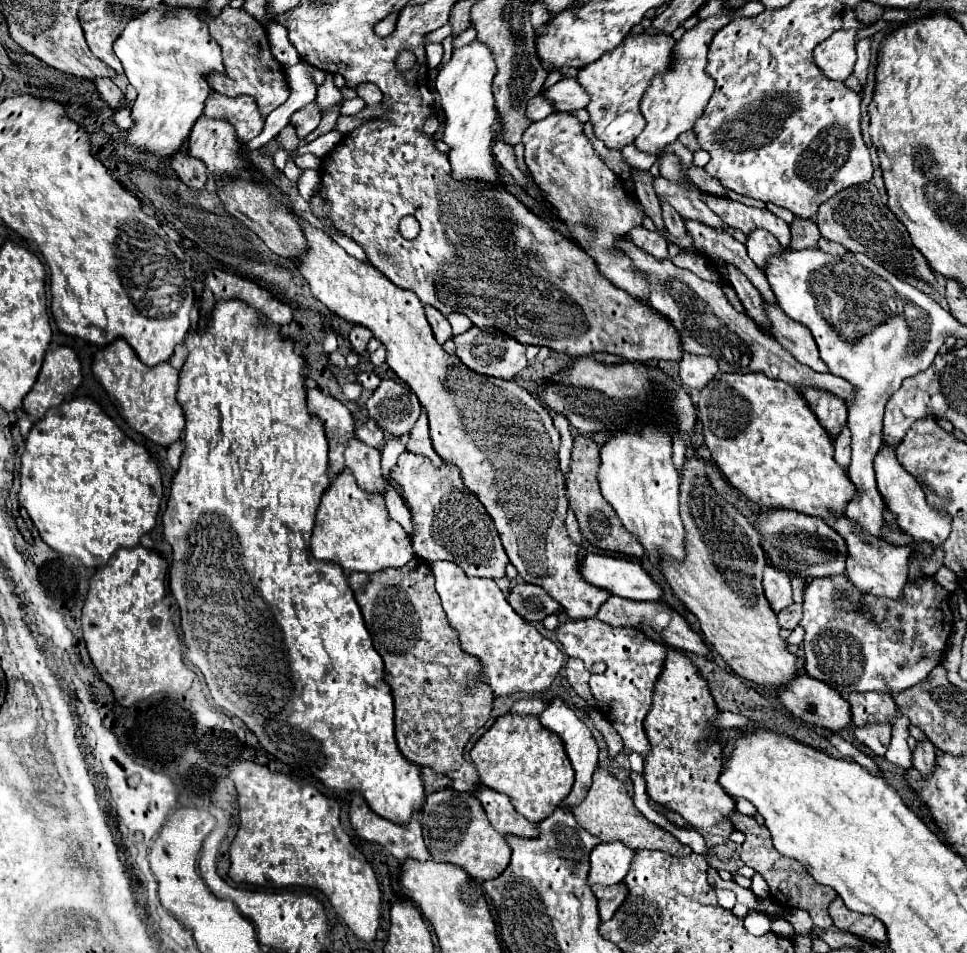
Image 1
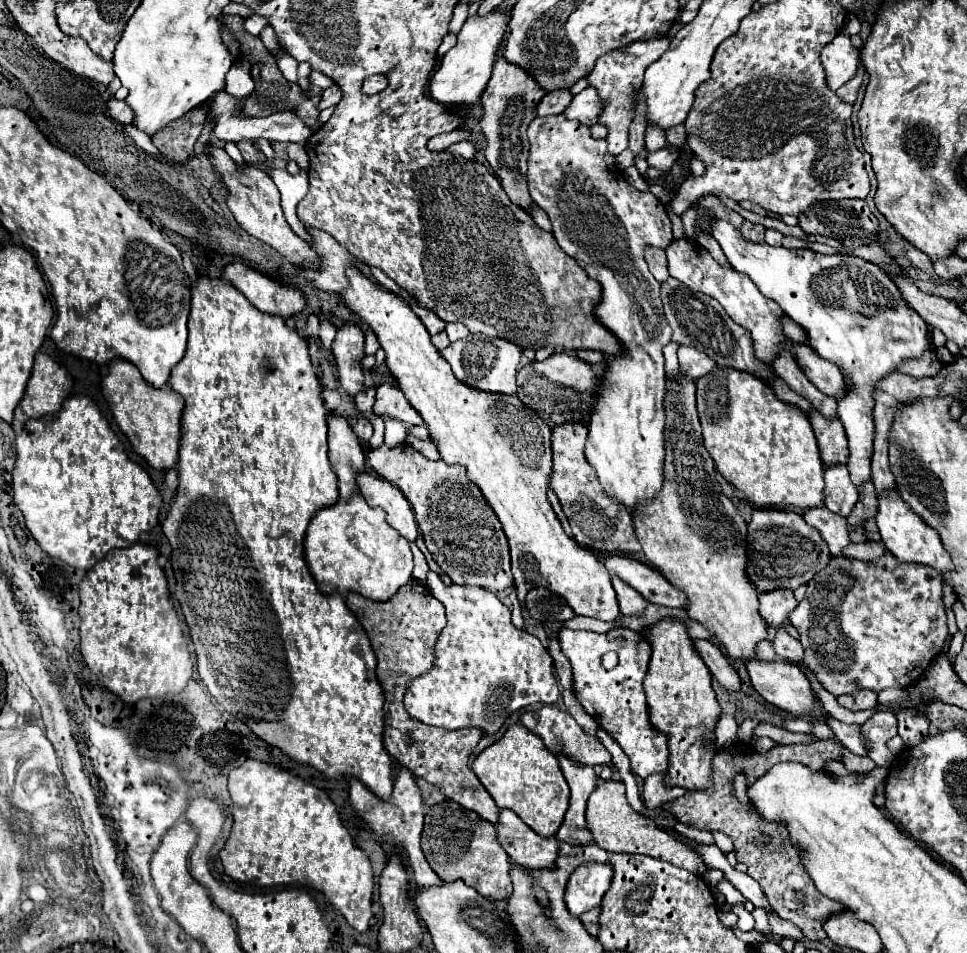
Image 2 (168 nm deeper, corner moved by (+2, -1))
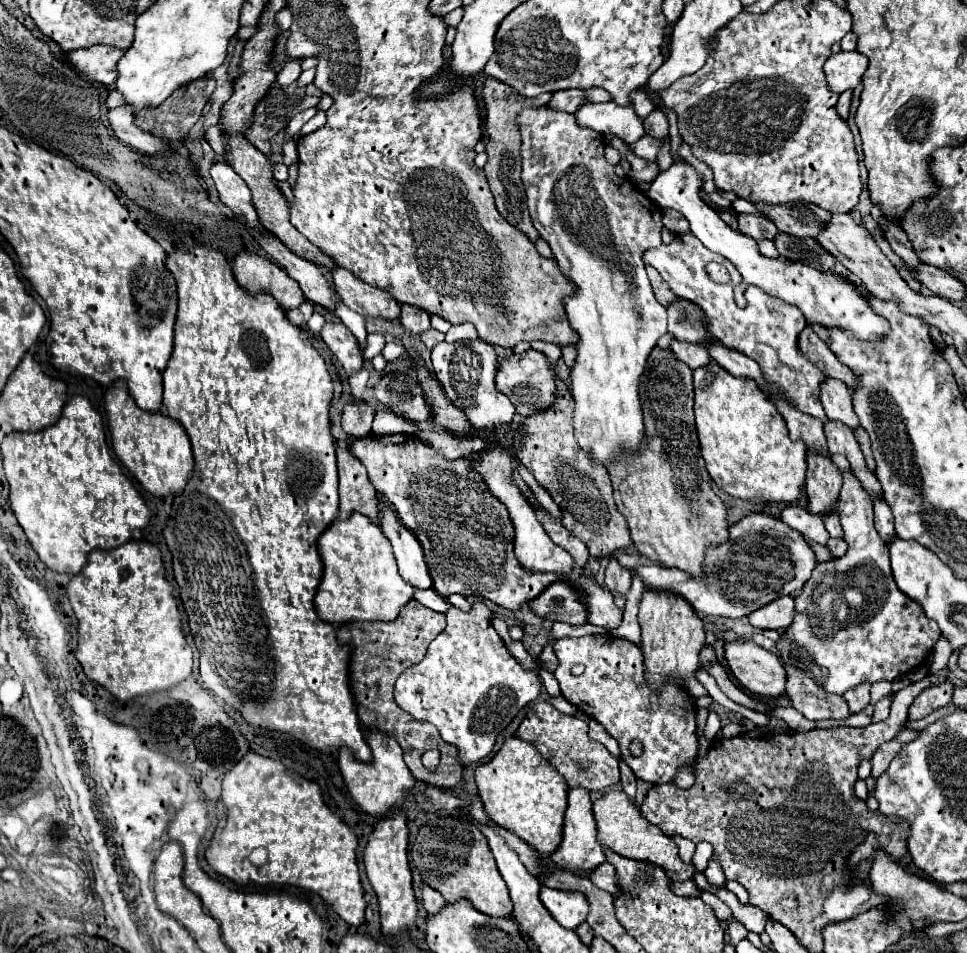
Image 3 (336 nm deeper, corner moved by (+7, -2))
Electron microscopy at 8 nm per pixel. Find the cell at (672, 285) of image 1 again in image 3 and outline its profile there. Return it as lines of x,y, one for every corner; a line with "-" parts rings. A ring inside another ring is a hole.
676,297
676,301
672,301
666,309
668,309
668,333
674,339
708,347
708,343
714,337
704,325
706,317
700,305
686,301
682,297

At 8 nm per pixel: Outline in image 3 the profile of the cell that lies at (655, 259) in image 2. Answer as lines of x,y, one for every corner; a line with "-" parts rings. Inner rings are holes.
646,265
646,273
648,273
648,279
650,279
650,283
652,283
652,289
654,289
656,299
658,299
660,303
664,303
664,305
672,303
676,295
670,291
668,283
660,277
660,273
656,273
656,269
654,269
652,265

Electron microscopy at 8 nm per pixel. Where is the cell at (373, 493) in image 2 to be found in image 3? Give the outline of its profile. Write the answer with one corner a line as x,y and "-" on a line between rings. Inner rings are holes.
378,499
378,509
380,509
380,529
394,549
400,575
418,589
432,587
432,577
416,535
410,533
408,527
404,527
396,511
384,499

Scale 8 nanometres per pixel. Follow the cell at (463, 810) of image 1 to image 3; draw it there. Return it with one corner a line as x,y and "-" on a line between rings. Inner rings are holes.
456,815
454,827
440,827
432,823
422,825
410,853
412,853
414,865
422,875
422,881
438,889
448,903
462,897
462,899
468,899
478,911
490,917
506,917
512,913
508,887
500,877
500,871
496,867
488,841
484,833
476,825
472,825
472,821
468,821
466,817
-
444,869
452,873
444,875

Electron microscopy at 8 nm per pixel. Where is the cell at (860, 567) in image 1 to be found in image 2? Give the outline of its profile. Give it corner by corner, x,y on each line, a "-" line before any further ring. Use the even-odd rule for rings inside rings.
817,506
803,512
803,520
817,528
821,538
827,542
831,556
839,556
841,550
849,544
849,530
847,530
847,518
837,516
829,512
825,506

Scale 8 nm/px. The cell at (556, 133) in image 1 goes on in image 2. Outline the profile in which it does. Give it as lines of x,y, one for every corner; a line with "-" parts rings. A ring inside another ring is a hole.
559,114
559,116
545,116
545,118
535,118
531,124
529,124
529,142
531,142
531,150
529,150
529,172
527,172
527,182
529,182
529,192
531,192
531,198
533,202
547,212
551,224
553,224
553,236
557,240
557,244
563,248
565,254
569,254
587,274
589,278
597,280
599,286
601,286
601,300
599,304
595,306
595,314
597,314
597,320
613,334
613,336
619,336
619,342
621,342
621,354
613,354
613,356
607,356
603,354
605,358
605,372
601,374
601,386
597,390
597,400
595,400
595,406
593,406
593,412
591,412
591,420
589,420
589,434
587,434
587,442
585,442
585,456
587,456
587,462
593,466
593,470
597,472
599,476
599,482
601,486
605,488
605,492
615,498
619,504
623,504
629,512
633,512
635,504
639,502
649,502
659,490
661,490
661,480
663,480
663,460
665,460
665,448
663,448
663,426
665,426
665,412
663,412
663,396
665,396
665,368
663,368
663,346
667,346
671,342
671,328
669,328
669,322
665,320
665,314
663,314
663,304
661,304
661,298
659,298
659,282
653,278
653,274
649,272
647,268
647,262
643,258
643,252
647,246
657,246
657,248
667,248
671,242
673,242
673,234
671,234
671,222
669,222
669,216
667,216
667,208
647,190
647,192
641,192
637,188
633,188
621,174
621,170
617,168
615,164
615,158
609,154
607,150
607,142
605,140
595,140
591,136
591,130
583,124
577,124
575,120
569,120
565,114

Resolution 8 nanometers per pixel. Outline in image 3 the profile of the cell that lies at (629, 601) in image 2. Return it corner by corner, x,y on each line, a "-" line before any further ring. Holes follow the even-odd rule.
612,557
608,567
606,567
606,579
604,579
606,587
610,591
616,591
620,595
628,595
630,591
630,585
632,585
632,573
624,567
618,565
618,561

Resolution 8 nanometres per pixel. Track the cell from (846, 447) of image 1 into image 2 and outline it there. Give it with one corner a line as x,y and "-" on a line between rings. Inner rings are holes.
831,466
825,472
825,506
839,514
839,516
849,516
851,508
855,506
859,494
855,484
849,480
849,470
847,466

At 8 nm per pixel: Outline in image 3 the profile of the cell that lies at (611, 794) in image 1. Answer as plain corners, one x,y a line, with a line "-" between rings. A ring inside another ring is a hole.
610,789
606,793
602,793
596,801
594,801
594,819
596,819
596,827
598,827
598,843
602,847
608,847
612,851
616,851
622,857
630,857
630,859
638,859
638,861
650,861
656,865
662,865
664,869
668,869
670,877
674,881
686,881
692,879
694,869
678,857
678,847
676,843
664,835
656,825
652,825
648,819
642,817
640,809
628,801
626,793
620,789

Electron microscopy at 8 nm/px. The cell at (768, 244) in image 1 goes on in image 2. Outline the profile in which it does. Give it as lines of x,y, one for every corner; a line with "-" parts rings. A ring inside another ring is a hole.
745,220
743,226
741,226
741,234
747,240
751,240
751,242
763,242
763,238
765,238
765,226
763,224
753,224
753,222

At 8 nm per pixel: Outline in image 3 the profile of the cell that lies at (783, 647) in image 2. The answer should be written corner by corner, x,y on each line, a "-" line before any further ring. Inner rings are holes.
786,663
786,671
786,693
792,701
792,707
800,711
806,719
846,719
850,715
846,701
840,695
824,693
822,687
818,687
804,669

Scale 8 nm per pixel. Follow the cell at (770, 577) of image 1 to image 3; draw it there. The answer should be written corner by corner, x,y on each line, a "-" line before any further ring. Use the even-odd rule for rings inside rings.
780,597
756,611
752,611
748,615
750,625
756,629
776,629
782,631
792,623
792,615
794,615
794,599
788,597

